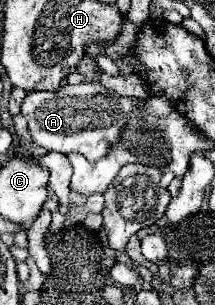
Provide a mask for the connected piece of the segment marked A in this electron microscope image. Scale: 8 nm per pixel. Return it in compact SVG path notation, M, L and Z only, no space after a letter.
M84 57L78 63L78 73L84 77L82 83L64 85L56 91L34 91L24 97L22 115L28 121L30 135L38 147L60 153L76 151L88 161L96 161L102 159L116 145L116 141L120 141L130 113L134 113L138 107L146 107L146 111L156 113L156 117L166 117L172 111L172 105L166 99L150 97L146 103L140 103L138 99L122 97L106 89L98 79L100 67L90 57Z

